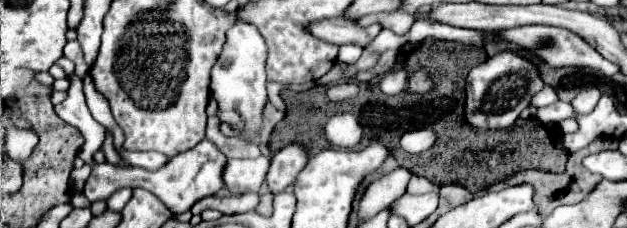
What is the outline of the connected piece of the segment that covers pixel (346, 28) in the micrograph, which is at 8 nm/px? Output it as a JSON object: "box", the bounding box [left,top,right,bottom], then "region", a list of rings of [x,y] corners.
{"box":[305,19,381,47],"region":[[[321,19],[321,21],[309,23],[309,27],[305,29],[313,37],[323,39],[325,43],[333,43],[333,45],[359,43],[363,47],[365,43],[369,43],[369,39],[373,39],[381,31],[381,25],[375,23],[367,29],[361,29],[353,21],[347,21],[347,19]]]}

